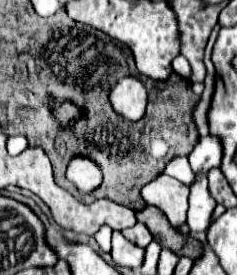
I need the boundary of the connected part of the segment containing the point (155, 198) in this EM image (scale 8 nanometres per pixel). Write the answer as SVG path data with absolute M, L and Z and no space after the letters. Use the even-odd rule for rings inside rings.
M159 175L141 189L141 195L149 205L161 207L163 213L167 213L167 219L173 223L173 227L179 225L177 227L179 233L187 233L187 227L183 223L187 215L187 197L189 197L187 185L183 185L173 177Z

